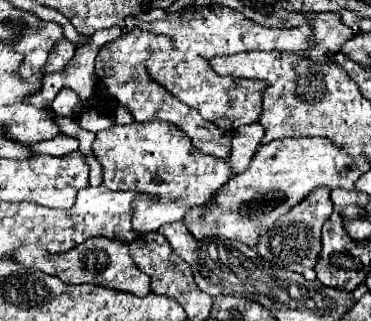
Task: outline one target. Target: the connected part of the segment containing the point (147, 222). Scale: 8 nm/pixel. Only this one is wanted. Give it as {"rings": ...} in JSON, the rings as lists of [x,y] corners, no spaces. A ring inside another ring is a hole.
{"rings":[[[163,121],[113,125],[97,133],[93,155],[103,165],[105,187],[137,189],[145,193],[135,199],[133,209],[133,227],[139,233],[151,233],[165,223],[183,221],[189,207],[205,203],[207,197],[229,179],[227,161],[197,151],[179,129]],[[149,195],[159,195],[159,201],[153,203]]]}

